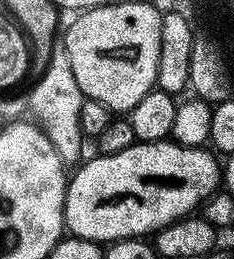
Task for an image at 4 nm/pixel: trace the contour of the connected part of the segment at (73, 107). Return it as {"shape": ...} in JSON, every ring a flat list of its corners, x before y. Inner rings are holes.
{"shape":[[59,42,54,48,54,57,44,74,44,78,33,86,35,88,34,93,30,96,30,112,35,117,31,117,36,121,38,127,46,133,52,146,56,146,63,162,68,166,77,165,83,159,82,107,87,107,88,101,80,90,80,82,76,82,76,74,72,74,72,61,68,58,65,43]]}

